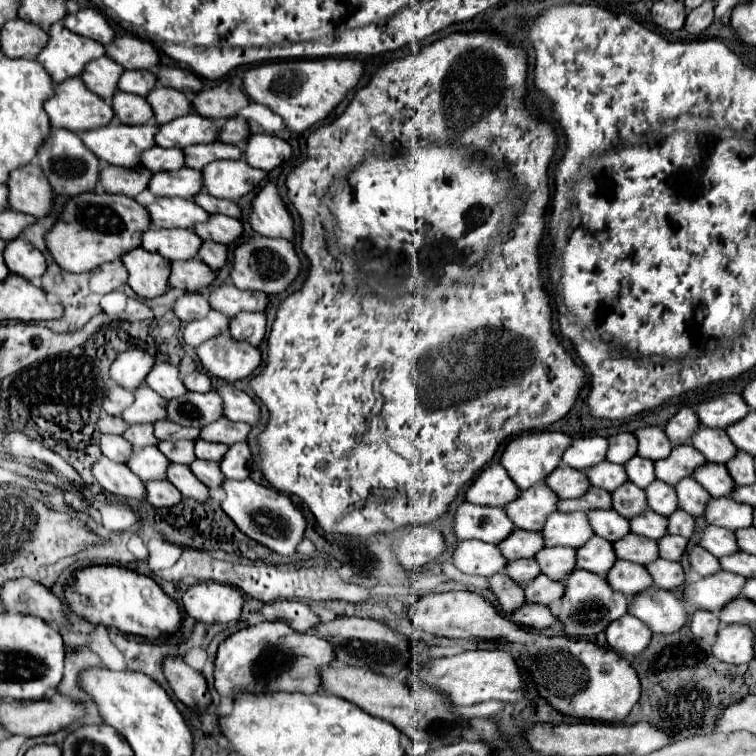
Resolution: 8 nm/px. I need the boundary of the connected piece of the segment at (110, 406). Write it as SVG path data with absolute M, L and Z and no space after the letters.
M110 386L108 394L104 398L102 408L110 414L110 416L120 416L130 404L134 402L134 394L130 390L124 390L122 386Z

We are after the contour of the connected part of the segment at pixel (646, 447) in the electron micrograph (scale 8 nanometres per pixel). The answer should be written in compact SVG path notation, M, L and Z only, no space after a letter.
M646 426L636 430L634 434L638 438L638 456L642 458L662 460L672 452L672 444L668 442L668 436L660 426Z

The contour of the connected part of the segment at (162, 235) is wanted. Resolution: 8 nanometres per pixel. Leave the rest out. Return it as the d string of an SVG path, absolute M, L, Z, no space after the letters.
M150 228L142 236L142 248L164 256L166 260L192 260L198 258L202 238L192 230L156 230Z

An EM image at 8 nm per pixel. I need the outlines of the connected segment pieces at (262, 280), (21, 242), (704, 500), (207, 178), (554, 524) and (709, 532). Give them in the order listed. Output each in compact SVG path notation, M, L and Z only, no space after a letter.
M254 236L242 244L238 244L232 262L232 284L240 290L260 290L266 294L280 294L284 292L300 274L300 258L292 242L284 238L264 238Z
M16 238L16 240L8 242L8 246L4 250L4 260L6 260L10 272L14 272L26 280L40 278L48 268L44 254L40 250L32 248L32 244L24 238Z
M684 478L680 484L676 484L676 492L682 510L692 516L704 516L710 494L694 478Z
M216 160L202 170L202 176L208 194L216 198L240 200L260 186L266 172L248 166L244 160Z
M556 512L548 516L548 522L542 530L546 546L570 546L570 548L580 548L588 542L588 538L594 536L594 530L588 522L586 512L576 512L576 514L562 514Z
M708 526L700 538L700 546L704 546L716 558L734 554L740 550L736 544L736 534L732 530L724 530L720 526Z

